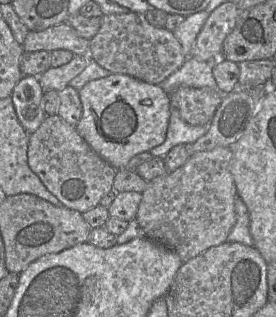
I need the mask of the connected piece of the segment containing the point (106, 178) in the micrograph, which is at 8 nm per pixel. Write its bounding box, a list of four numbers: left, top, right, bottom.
[28,114,118,213]

